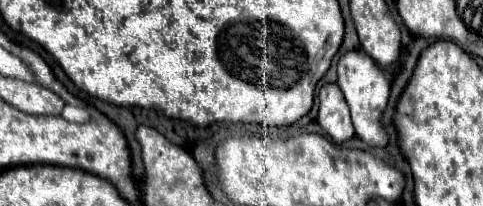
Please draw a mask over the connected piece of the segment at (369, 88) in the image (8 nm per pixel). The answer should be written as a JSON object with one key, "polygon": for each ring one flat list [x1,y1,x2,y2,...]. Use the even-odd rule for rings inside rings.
{"polygon":[[360,49,348,51,338,61,338,81,336,81,346,97,346,103,352,113,352,123,356,129,356,135,372,145,372,147,384,147,388,143,388,135,382,127,382,113,388,105,390,95,390,81,384,77,382,69]]}

